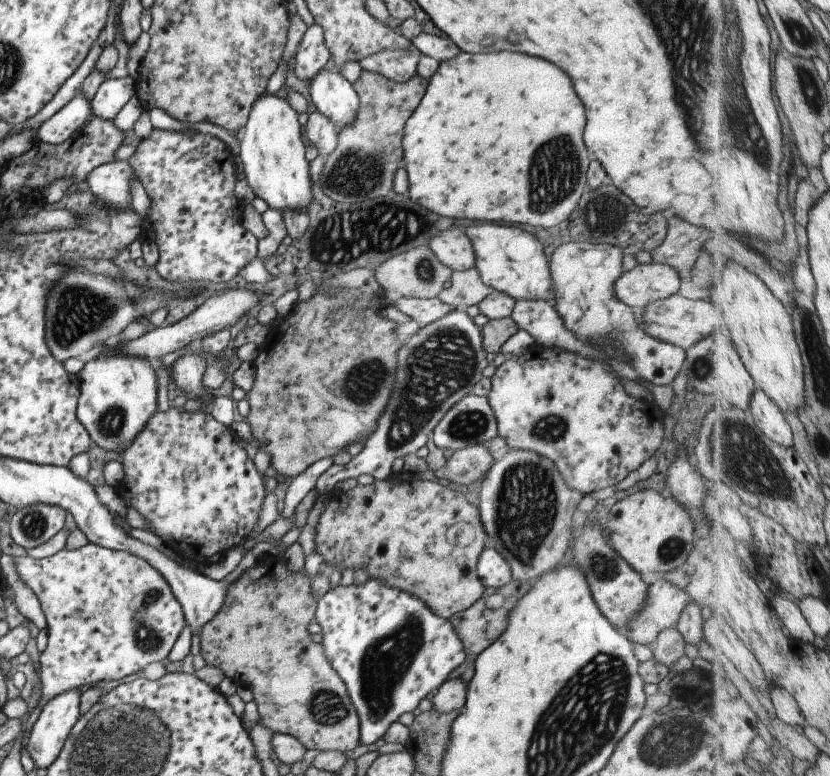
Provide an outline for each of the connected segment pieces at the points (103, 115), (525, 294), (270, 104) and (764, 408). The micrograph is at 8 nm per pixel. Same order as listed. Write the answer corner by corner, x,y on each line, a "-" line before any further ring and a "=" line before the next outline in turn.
127,77
102,80
89,101
92,116
101,120
113,120
125,102
135,95
134,80
=
471,221
463,231
473,247
474,267
483,284
491,286
493,291
497,290
513,298
514,301
539,298
554,304
555,296
553,296
548,262
543,255
541,243
533,233
529,234
527,230
521,230
517,225
485,221
=
261,94
244,124
243,138
239,142
239,154
235,156
239,164
240,176
247,180
254,196
261,198
267,208
285,212
301,212
313,200
309,177
309,165
305,160
305,146
301,141
301,128
297,123
298,113
288,102
275,94
=
761,388
753,393
749,412
753,415
757,426
773,441
783,446
793,446
793,432
785,414
779,406
769,398

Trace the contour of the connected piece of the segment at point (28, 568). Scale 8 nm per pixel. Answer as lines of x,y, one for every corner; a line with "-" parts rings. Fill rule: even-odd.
87,543
77,550
65,550
41,559
27,556
11,556
20,581
35,594
45,617
47,644
40,652
41,698
26,721
26,732
21,734
20,751
26,749
29,730
43,704
53,696
79,690
84,685
92,686
99,681
119,680
143,670
151,662
167,658
179,632
185,626
181,605
171,592
169,584
153,566
139,556
123,550
111,550

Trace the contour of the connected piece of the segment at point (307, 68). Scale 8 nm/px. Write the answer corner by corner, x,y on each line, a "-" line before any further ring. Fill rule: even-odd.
313,22
303,33
292,71
299,80
307,80
309,83
330,60
329,50
324,44
323,29

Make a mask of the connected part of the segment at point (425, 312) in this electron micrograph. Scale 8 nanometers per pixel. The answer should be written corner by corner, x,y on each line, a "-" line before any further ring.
397,297
392,305
397,308
402,314
407,315
407,319
412,319
416,323
422,322
429,324
439,320
441,316
445,316
447,312
454,310
454,307
446,305
437,297
433,298
415,298
415,297

